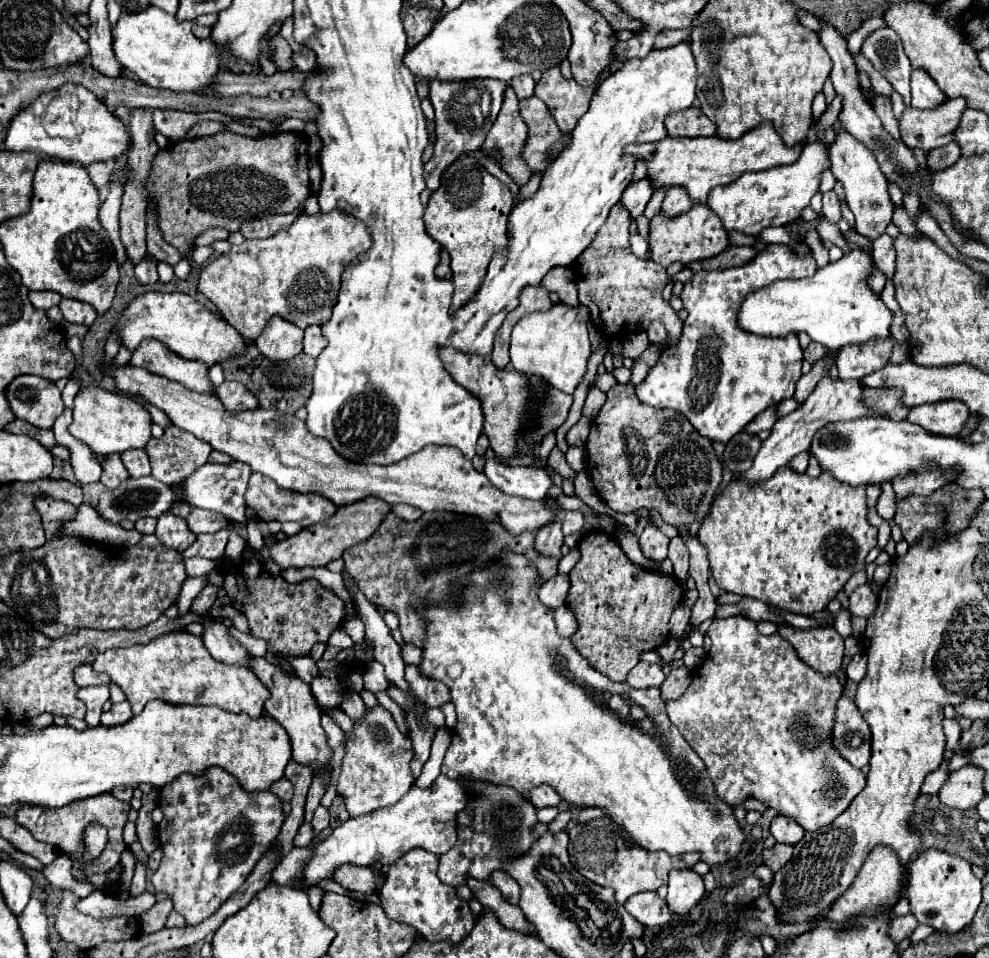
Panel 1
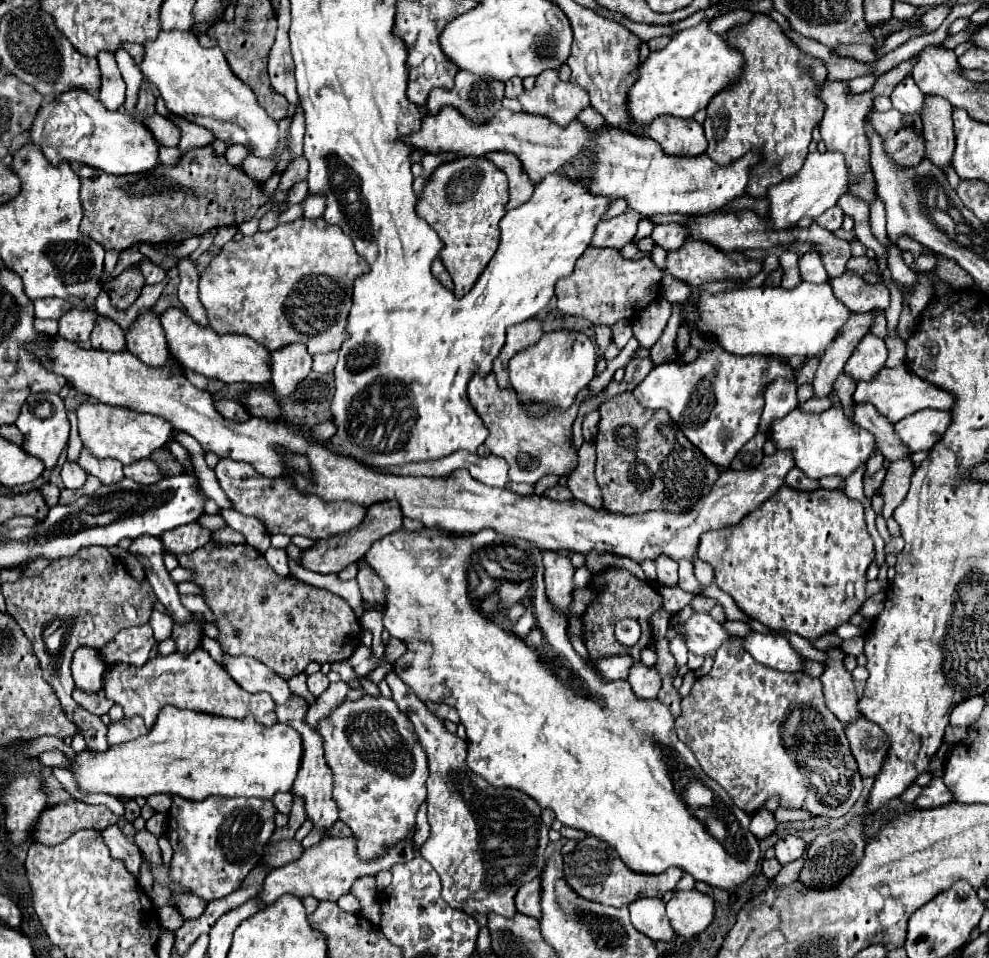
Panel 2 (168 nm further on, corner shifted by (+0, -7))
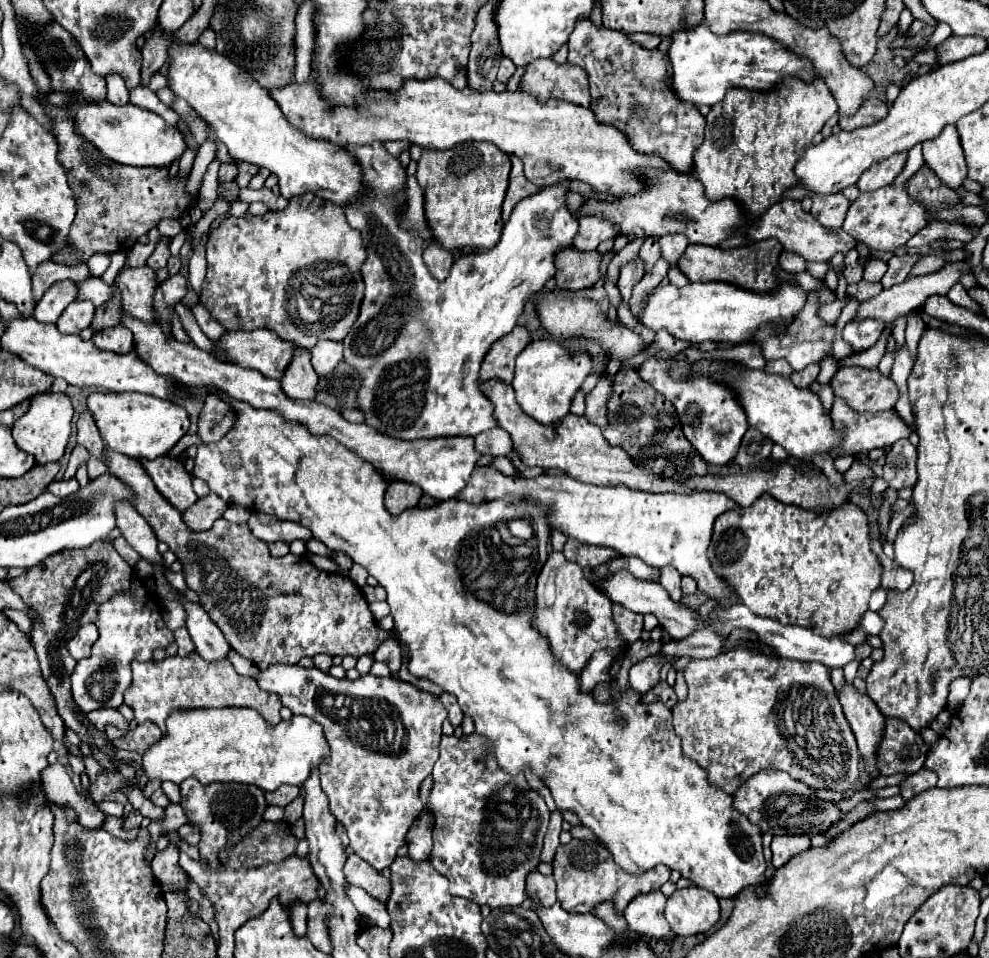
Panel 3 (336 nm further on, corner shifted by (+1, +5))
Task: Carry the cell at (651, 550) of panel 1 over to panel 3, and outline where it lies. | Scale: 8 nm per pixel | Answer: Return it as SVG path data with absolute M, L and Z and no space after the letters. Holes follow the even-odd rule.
M666 565L666 567L660 569L660 585L670 593L672 599L680 601L680 597L682 597L682 591L680 591L680 573L672 565Z

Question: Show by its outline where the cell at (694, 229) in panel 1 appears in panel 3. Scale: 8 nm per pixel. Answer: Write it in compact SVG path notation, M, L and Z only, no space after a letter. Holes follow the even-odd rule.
M776 239L756 241L756 243L750 243L748 247L736 247L736 249L688 245L684 255L678 261L678 269L690 281L732 281L734 285L744 285L744 289L772 289L772 285L780 281L774 273L778 267L780 251L782 251L782 245Z

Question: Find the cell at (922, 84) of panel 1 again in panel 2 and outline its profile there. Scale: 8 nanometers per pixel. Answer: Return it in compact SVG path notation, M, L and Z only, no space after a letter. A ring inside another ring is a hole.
M925 97L923 119L923 137L925 137L925 159L937 165L943 173L951 167L955 135L951 121L953 107L943 97Z

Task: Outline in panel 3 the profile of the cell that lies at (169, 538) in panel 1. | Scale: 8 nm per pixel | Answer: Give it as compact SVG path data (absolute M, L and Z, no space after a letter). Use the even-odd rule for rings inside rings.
M210 493L210 495L198 499L194 505L190 505L186 511L182 511L182 519L192 531L196 531L196 533L206 531L214 525L214 521L218 517L222 517L226 507L228 505L224 505L224 501L220 501L220 497Z

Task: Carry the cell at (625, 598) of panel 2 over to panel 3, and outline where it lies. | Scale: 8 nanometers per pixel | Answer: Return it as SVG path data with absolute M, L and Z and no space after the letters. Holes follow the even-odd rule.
M612 603L612 617L618 625L618 633L620 637L626 641L626 643L634 643L640 639L640 633L642 633L642 615L636 615L632 613L630 609L618 605L618 603Z

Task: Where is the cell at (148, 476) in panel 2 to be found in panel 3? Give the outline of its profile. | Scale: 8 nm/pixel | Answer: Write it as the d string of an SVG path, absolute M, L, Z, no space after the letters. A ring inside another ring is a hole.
M196 446L188 447L179 457L158 457L152 461L144 461L140 459L144 471L148 473L148 477L154 481L156 489L180 511L188 509L188 505L192 505L198 497L192 489L192 479L188 475L188 471L184 469L182 456L195 458L197 452Z

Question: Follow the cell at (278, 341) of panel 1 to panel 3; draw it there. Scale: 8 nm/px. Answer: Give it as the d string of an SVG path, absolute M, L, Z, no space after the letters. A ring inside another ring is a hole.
M296 347L292 353L292 365L288 365L282 377L282 391L292 399L314 399L318 375L310 365L310 351Z

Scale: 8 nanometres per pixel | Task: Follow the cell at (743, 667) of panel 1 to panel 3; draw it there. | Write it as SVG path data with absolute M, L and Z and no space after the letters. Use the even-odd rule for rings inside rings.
M740 645L710 659L692 659L684 675L688 695L672 707L674 731L682 739L684 753L708 771L712 785L724 787L726 793L734 795L758 771L778 769L814 789L828 789L842 795L854 789L860 775L860 755L826 665L788 661L776 655L764 655L752 645Z

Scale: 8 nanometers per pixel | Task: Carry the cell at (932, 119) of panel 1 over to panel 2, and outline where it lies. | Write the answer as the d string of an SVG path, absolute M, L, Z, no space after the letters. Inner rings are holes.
M891 109L887 113L871 111L867 115L867 121L869 121L869 125L873 125L875 133L881 135L885 153L901 169L909 169L923 161L925 141L923 141L923 137L917 135L915 129L905 129L901 125L901 117L903 115L897 109Z

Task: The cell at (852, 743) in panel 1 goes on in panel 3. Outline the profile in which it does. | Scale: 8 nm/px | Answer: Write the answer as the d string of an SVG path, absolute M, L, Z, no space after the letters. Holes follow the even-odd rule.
M886 717L882 741L876 749L876 767L882 775L916 773L924 767L928 747L904 721Z

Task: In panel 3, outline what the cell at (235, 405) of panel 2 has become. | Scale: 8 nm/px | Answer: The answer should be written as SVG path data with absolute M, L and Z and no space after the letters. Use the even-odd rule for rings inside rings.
M210 393L204 401L204 409L198 421L198 435L204 443L216 443L222 435L226 435L236 423L236 411L230 403L226 403L220 395Z

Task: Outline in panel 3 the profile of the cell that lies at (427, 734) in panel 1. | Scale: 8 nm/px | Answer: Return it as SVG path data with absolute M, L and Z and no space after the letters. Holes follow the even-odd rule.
M474 733L462 737L442 735L440 759L436 761L432 771L434 783L428 793L426 805L428 811L434 815L434 847L430 853L430 863L450 881L452 895L476 901L476 905L514 907L522 905L522 901L526 899L526 875L540 863L542 839L548 827L550 809L540 801L538 795L526 795L526 791L530 791L530 785L524 777L512 777L500 771L500 767L492 759L488 759L490 763L480 763L486 761L480 757L480 753L484 753L484 739L476 737Z

